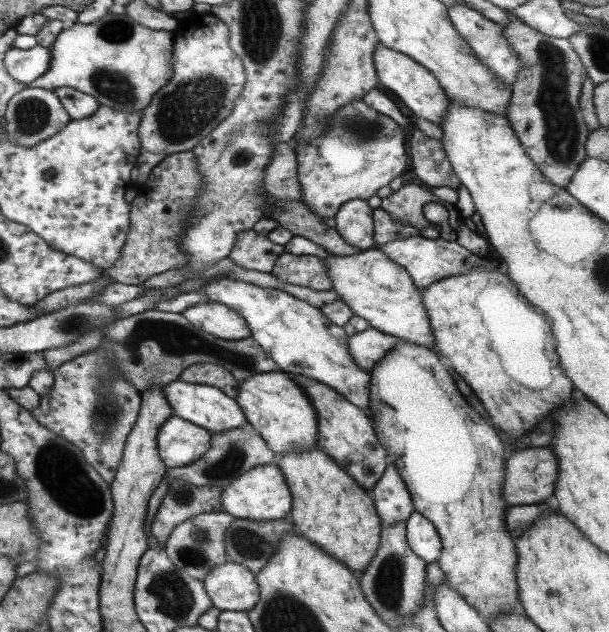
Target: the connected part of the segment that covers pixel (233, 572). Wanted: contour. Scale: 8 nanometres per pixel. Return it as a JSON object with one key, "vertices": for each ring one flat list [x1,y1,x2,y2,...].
{"vertices":[[226,561,212,567,202,583,212,605,220,612,248,612,259,600,255,574,238,563]]}

